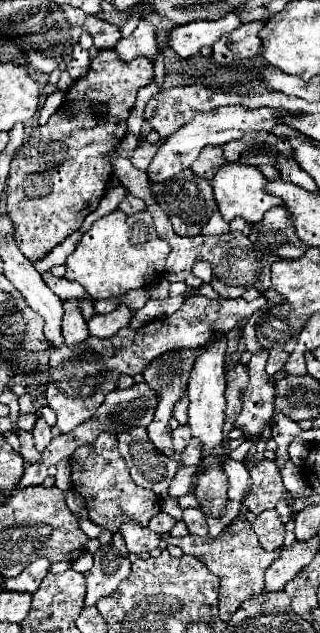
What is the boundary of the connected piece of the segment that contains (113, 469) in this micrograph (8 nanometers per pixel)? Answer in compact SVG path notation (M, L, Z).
M100 433L98 439L90 445L78 447L74 455L70 457L70 471L72 471L72 483L74 489L86 499L86 505L90 509L90 519L96 525L102 525L104 529L114 531L120 523L134 519L140 525L148 525L152 515L160 511L158 497L144 487L138 487L128 473L126 461L122 459L118 451L116 435L112 433Z

